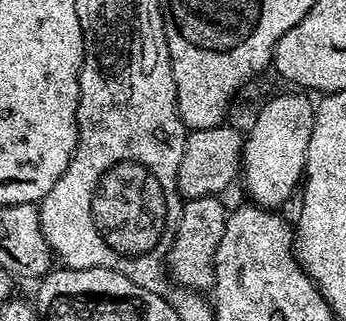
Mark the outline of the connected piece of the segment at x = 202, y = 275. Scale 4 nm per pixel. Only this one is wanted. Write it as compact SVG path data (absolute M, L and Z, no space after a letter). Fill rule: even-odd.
M220 196L194 197L186 200L181 207L181 226L169 248L167 273L180 288L194 291L205 291L213 283L213 264L219 247L219 239L223 239L227 208Z

